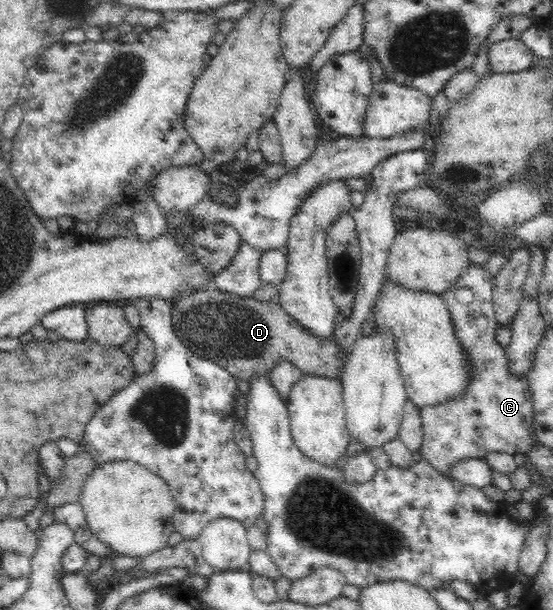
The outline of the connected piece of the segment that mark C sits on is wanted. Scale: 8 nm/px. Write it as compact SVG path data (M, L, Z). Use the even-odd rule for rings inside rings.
M471 261L454 280L454 283L438 295L444 300L449 309L455 333L465 347L465 353L469 357L473 378L468 392L463 398L445 402L441 406L425 406L419 410L422 420L424 437L422 440L420 455L422 460L427 462L433 470L442 474L445 478L451 479L451 468L455 462L469 458L484 458L484 456L494 450L495 452L507 452L507 454L526 453L529 447L537 441L534 434L534 408L532 396L529 391L528 378L514 378L508 373L508 360L506 351L495 341L495 328L498 326L494 311L493 300L494 276L489 273L486 264ZM459 288L473 291L473 300L468 304L463 304L457 300L457 290Z

